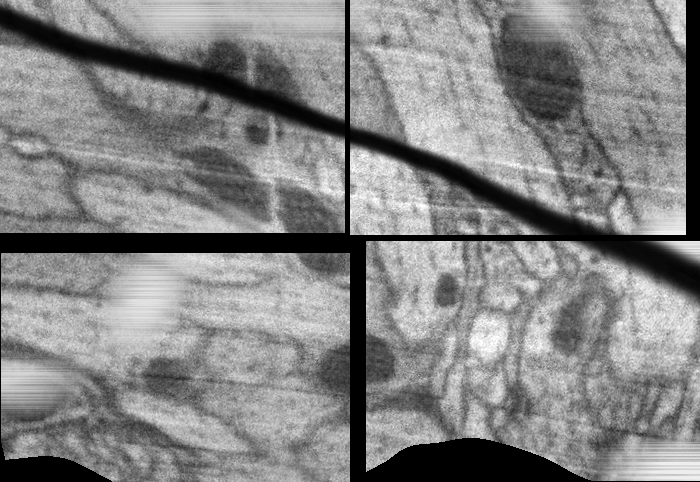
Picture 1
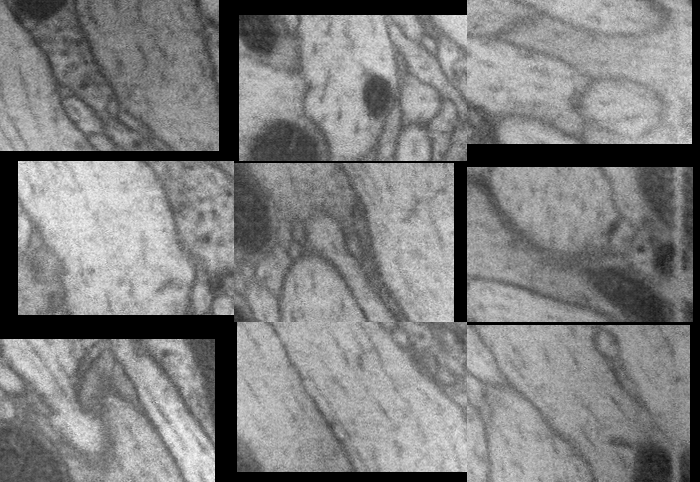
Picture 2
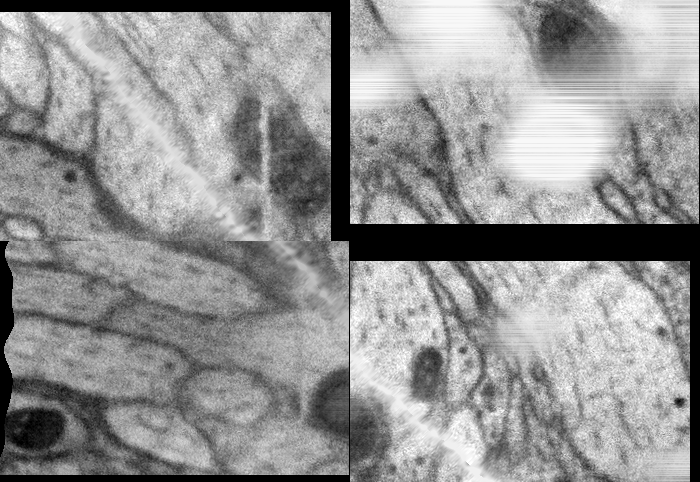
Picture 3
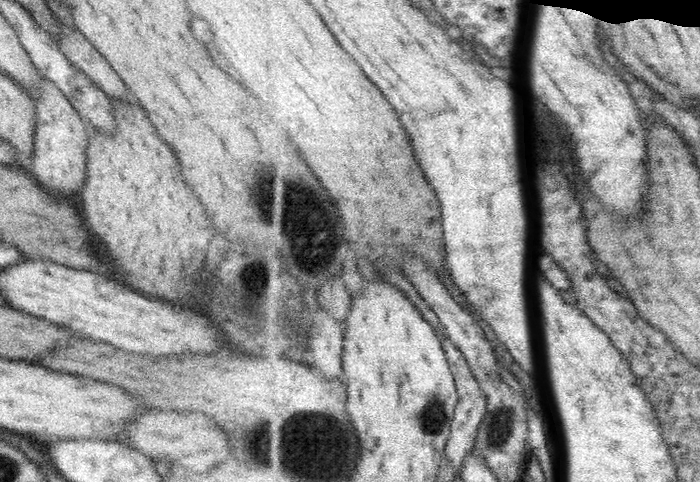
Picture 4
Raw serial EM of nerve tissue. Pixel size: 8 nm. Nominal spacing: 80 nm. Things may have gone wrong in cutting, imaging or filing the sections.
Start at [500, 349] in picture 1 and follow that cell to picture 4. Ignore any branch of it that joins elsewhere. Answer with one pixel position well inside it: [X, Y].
[481, 480]

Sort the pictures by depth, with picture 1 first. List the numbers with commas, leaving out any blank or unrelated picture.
1, 2, 3, 4

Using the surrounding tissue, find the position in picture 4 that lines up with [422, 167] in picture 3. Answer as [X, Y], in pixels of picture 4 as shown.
[416, 241]

